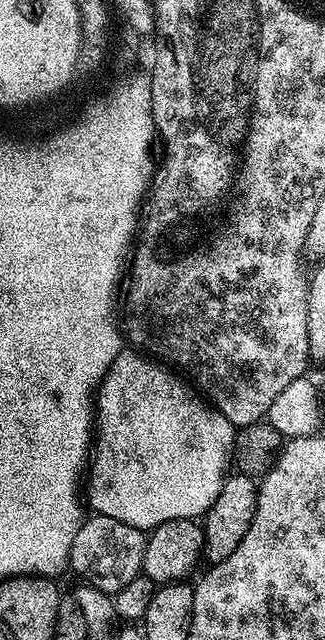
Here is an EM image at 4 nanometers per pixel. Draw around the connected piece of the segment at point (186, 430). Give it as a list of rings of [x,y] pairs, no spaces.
[[[121,351],[100,380],[94,398],[94,440],[86,462],[87,508],[145,531],[170,523],[170,519],[203,518],[222,491],[224,468],[230,465],[238,430],[207,400],[192,397],[193,390],[188,390],[175,372],[167,371],[172,372],[139,352]]]

